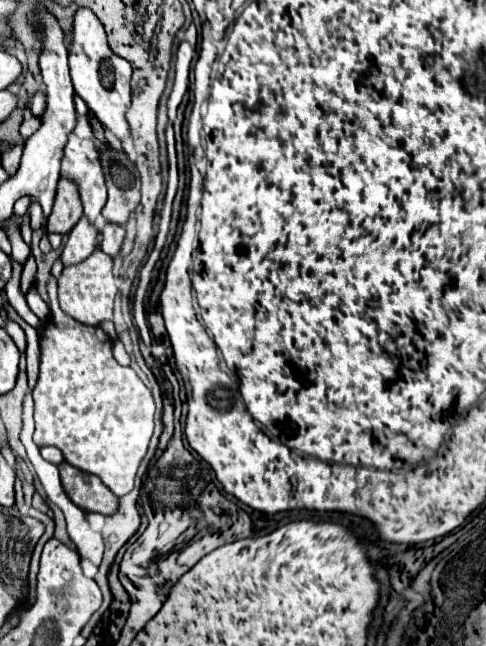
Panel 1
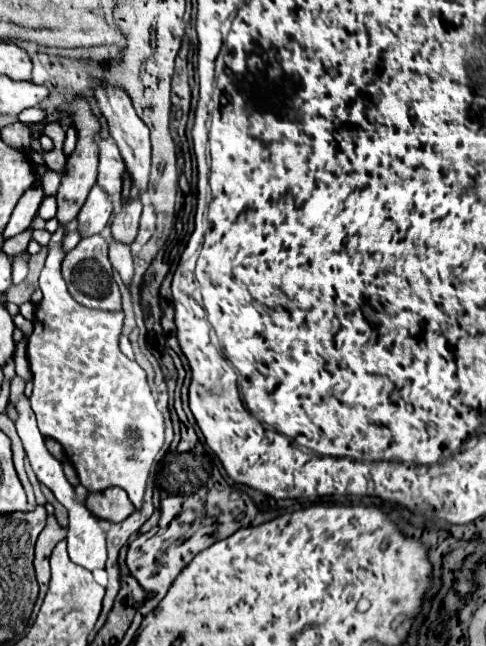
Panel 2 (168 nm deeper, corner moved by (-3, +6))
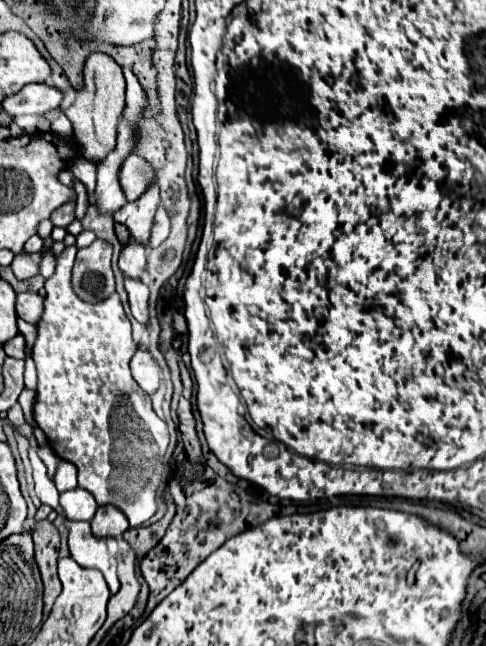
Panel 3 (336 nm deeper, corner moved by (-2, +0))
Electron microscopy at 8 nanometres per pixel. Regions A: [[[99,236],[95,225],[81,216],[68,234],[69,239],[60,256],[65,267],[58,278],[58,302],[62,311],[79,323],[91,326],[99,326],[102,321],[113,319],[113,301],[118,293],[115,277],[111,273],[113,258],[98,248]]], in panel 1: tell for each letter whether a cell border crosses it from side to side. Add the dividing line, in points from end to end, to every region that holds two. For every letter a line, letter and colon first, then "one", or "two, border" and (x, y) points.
A: two, border (98, 248), (83, 260), (65, 267)

